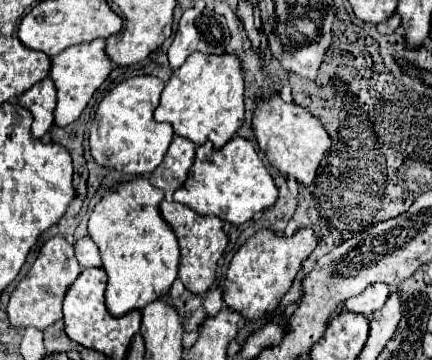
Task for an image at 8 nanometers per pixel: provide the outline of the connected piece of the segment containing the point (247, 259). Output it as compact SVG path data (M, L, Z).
M301 228L293 236L277 236L273 230L257 230L233 256L225 286L223 300L231 310L237 310L247 320L259 320L265 314L273 312L283 298L283 294L291 288L295 274L301 270L303 260L315 250L317 238L313 228Z

